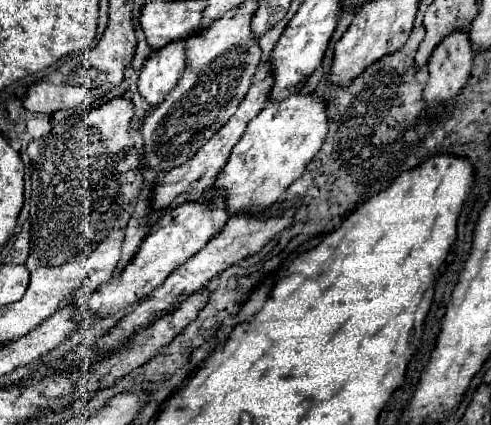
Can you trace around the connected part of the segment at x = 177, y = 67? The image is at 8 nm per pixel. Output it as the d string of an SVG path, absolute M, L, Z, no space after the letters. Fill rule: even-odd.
M184 42L168 44L164 52L154 52L142 66L138 78L138 90L150 108L164 102L168 92L176 88L184 74Z

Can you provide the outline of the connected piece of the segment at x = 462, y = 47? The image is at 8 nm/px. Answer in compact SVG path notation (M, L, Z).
M454 30L444 36L428 58L430 80L424 88L424 100L444 102L454 98L468 80L472 58L474 48L468 30Z

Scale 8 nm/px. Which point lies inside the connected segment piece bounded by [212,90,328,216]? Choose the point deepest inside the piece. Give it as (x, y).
(287, 134)

